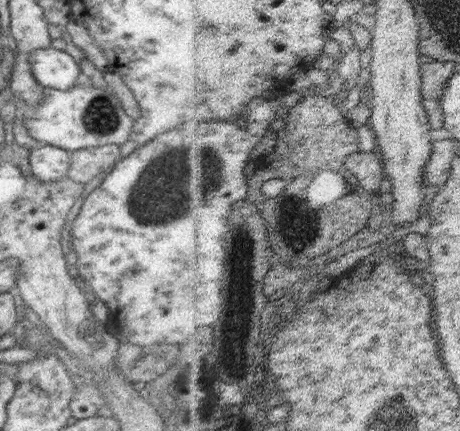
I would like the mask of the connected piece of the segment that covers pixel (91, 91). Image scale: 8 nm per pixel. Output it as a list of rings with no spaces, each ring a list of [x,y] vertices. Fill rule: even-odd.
[[[77,84],[67,91],[45,88],[40,104],[25,114],[28,134],[40,144],[53,145],[64,150],[121,146],[125,143],[133,129],[134,119],[123,110],[121,100],[115,94],[101,87],[91,86]]]

